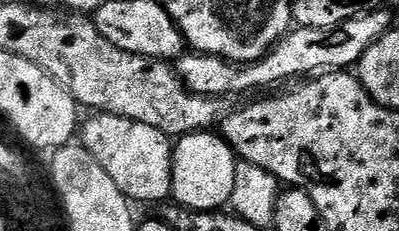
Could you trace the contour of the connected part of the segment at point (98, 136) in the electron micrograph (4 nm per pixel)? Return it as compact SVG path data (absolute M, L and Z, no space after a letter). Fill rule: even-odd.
M102 113L90 117L92 119L88 123L86 120L81 127L81 145L95 158L97 165L101 165L101 169L113 177L113 185L117 185L117 189L121 189L132 204L166 204L171 199L173 185L172 136L161 133L161 129L153 129L153 125L141 125L141 121L125 117Z

